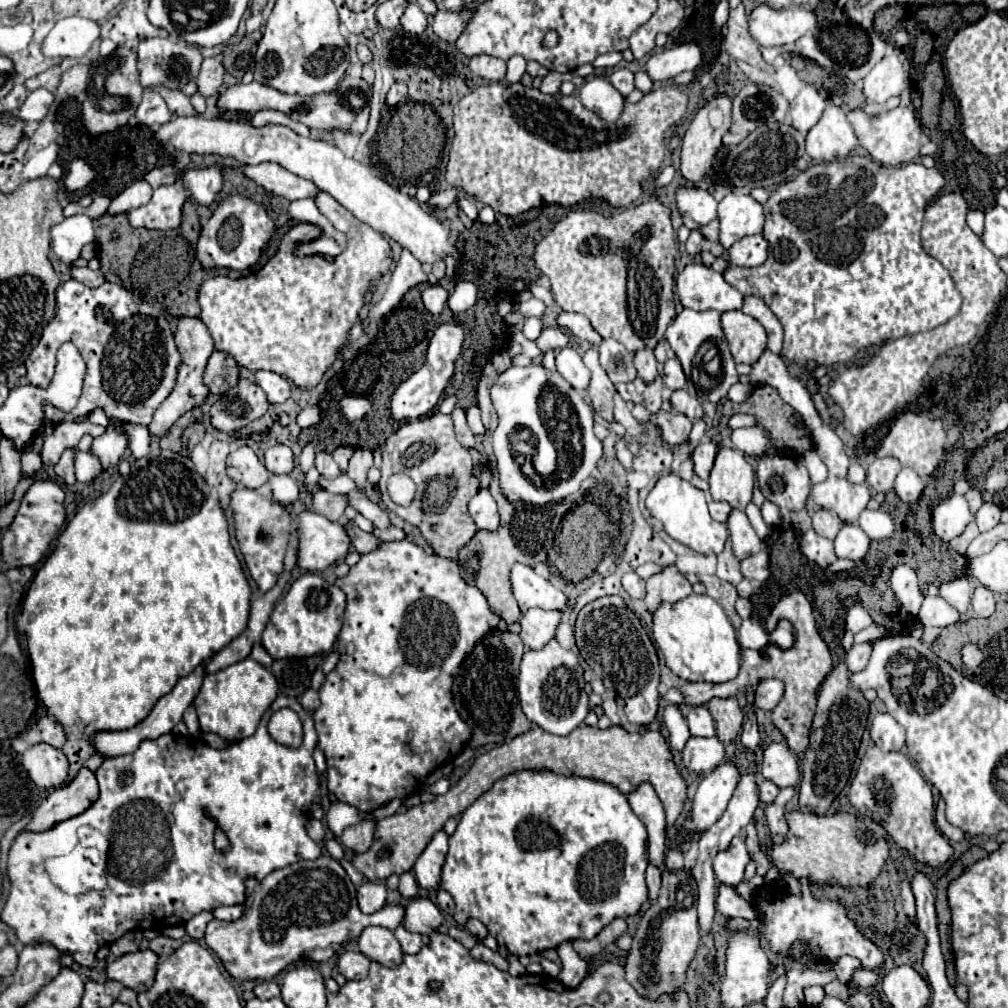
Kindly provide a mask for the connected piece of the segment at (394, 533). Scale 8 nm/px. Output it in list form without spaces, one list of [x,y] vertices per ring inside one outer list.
[[[374,526],[373,534],[385,542],[401,541],[406,537],[403,530],[393,526],[385,530],[381,530]]]

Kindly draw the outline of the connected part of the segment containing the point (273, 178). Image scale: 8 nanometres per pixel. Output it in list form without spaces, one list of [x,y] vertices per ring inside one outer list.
[[[260,163],[256,167],[240,165],[240,173],[250,181],[254,181],[256,185],[264,187],[266,191],[280,195],[288,201],[314,197],[318,193],[318,187],[312,181],[306,181],[294,173],[288,173],[284,167],[276,163]]]

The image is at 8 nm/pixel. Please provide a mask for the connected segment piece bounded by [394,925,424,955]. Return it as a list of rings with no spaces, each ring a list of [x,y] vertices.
[[[402,925],[394,929],[394,935],[396,935],[396,939],[400,941],[402,951],[404,951],[404,953],[408,953],[408,955],[418,953],[418,951],[420,951],[420,947],[424,945],[424,943],[422,943],[422,937],[420,937],[418,933],[410,933],[410,931],[406,931]]]

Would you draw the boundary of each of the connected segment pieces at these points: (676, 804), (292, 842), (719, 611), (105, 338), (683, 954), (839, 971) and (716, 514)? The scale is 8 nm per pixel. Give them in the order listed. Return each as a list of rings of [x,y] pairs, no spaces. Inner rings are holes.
[[[532,727],[528,733],[522,733],[514,737],[512,741],[494,747],[488,753],[482,753],[476,757],[470,771],[460,777],[456,785],[448,789],[446,795],[438,795],[434,801],[420,803],[418,807],[412,807],[404,813],[394,813],[390,817],[384,817],[378,821],[374,843],[372,847],[362,853],[354,855],[352,863],[354,867],[364,873],[370,881],[386,879],[392,873],[402,875],[410,871],[420,857],[420,853],[426,849],[426,845],[432,841],[432,837],[442,829],[442,825],[450,817],[458,817],[468,805],[472,805],[482,793],[486,793],[498,779],[516,773],[516,771],[552,771],[560,775],[576,775],[586,779],[596,779],[610,783],[618,787],[622,793],[630,793],[638,787],[642,781],[650,781],[656,795],[660,797],[664,809],[666,809],[666,825],[672,827],[678,819],[684,803],[686,803],[686,783],[676,771],[676,765],[672,761],[670,749],[666,745],[666,739],[656,731],[646,731],[642,735],[630,735],[622,727],[610,727],[606,731],[600,731],[598,727],[576,727],[570,735],[558,737],[552,735],[540,727]]]
[[[278,695],[278,699],[270,705],[270,709],[266,711],[266,715],[262,717],[260,725],[258,725],[258,731],[248,737],[248,739],[242,739],[240,743],[232,743],[228,745],[226,749],[212,749],[208,747],[204,741],[200,739],[188,739],[188,737],[180,737],[180,735],[174,735],[174,733],[168,733],[168,735],[162,735],[158,739],[152,739],[152,741],[144,741],[134,753],[130,755],[122,755],[122,757],[114,757],[114,759],[105,759],[104,763],[96,770],[96,779],[99,784],[100,793],[98,799],[80,815],[72,817],[72,819],[66,819],[62,823],[58,823],[56,827],[44,831],[44,833],[20,833],[16,839],[14,839],[14,845],[10,847],[10,857],[8,857],[8,877],[10,877],[10,895],[8,895],[8,901],[4,905],[4,923],[8,927],[14,929],[16,937],[20,939],[20,943],[24,945],[38,945],[40,941],[48,941],[50,945],[54,945],[56,949],[60,949],[60,953],[70,953],[72,959],[78,963],[78,965],[84,965],[84,967],[90,967],[96,959],[96,951],[98,947],[102,945],[112,945],[118,937],[122,937],[126,931],[132,931],[134,927],[136,929],[164,929],[164,927],[172,927],[172,925],[182,925],[182,919],[184,923],[194,917],[196,913],[200,911],[214,911],[216,907],[220,905],[242,905],[244,899],[246,899],[246,879],[252,879],[256,877],[258,881],[262,881],[268,873],[276,871],[276,869],[282,869],[282,867],[288,867],[296,861],[306,861],[306,859],[316,859],[320,857],[320,845],[314,843],[308,833],[306,833],[306,823],[308,819],[312,817],[312,805],[314,803],[322,803],[322,797],[320,797],[320,783],[318,783],[318,771],[316,771],[316,765],[314,765],[314,759],[312,759],[312,749],[316,747],[316,741],[318,741],[318,735],[314,731],[314,721],[312,721],[312,713],[308,713],[300,701],[296,697],[284,697],[284,695]],[[282,707],[290,707],[292,711],[298,713],[300,721],[302,721],[302,727],[304,727],[304,741],[300,747],[284,747],[280,743],[276,743],[266,725],[268,725],[268,719],[272,713],[276,713],[278,709]],[[164,821],[168,823],[168,835],[170,835],[170,857],[168,861],[164,861],[164,843],[166,843],[166,837],[164,837]],[[80,825],[92,825],[96,829],[100,829],[112,843],[112,855],[110,855],[110,863],[108,863],[108,889],[104,891],[90,891],[90,893],[84,893],[84,895],[66,895],[62,893],[60,889],[54,889],[46,869],[44,869],[44,861],[48,859],[48,849],[52,847],[58,847],[58,839],[62,839],[62,833],[76,833],[76,829]],[[214,827],[222,827],[222,831],[226,833],[226,837],[230,839],[230,851],[216,851],[214,849]]]
[[[692,593],[678,603],[662,603],[654,613],[652,635],[664,655],[666,667],[684,681],[724,683],[740,671],[740,647],[734,627],[720,603],[708,595]]]
[[[70,279],[58,285],[54,319],[46,325],[36,349],[32,349],[24,363],[28,369],[28,383],[48,385],[56,365],[56,351],[66,341],[78,347],[88,369],[84,391],[70,417],[90,415],[92,409],[104,409],[116,425],[130,423],[148,427],[154,411],[172,393],[182,361],[176,349],[174,329],[164,309],[146,301],[134,301],[130,291],[118,283],[106,281],[90,289]]]
[[[664,869],[658,903],[654,903],[642,915],[624,965],[626,981],[642,997],[656,1001],[662,995],[674,995],[676,991],[682,991],[686,983],[686,969],[696,955],[700,941],[700,931],[696,925],[696,899],[696,883],[686,871],[670,875]]]
[[[840,957],[840,959],[836,959],[836,961],[832,963],[832,969],[834,969],[834,973],[838,975],[838,981],[840,981],[840,983],[848,983],[850,977],[852,977],[852,973],[854,973],[856,969],[860,969],[860,967],[862,967],[860,961],[856,961],[854,957]]]
[[[708,501],[708,509],[710,509],[710,515],[712,515],[712,519],[716,519],[716,521],[720,521],[720,523],[726,523],[726,519],[728,519],[728,513],[730,513],[730,505],[726,503],[726,501]]]

